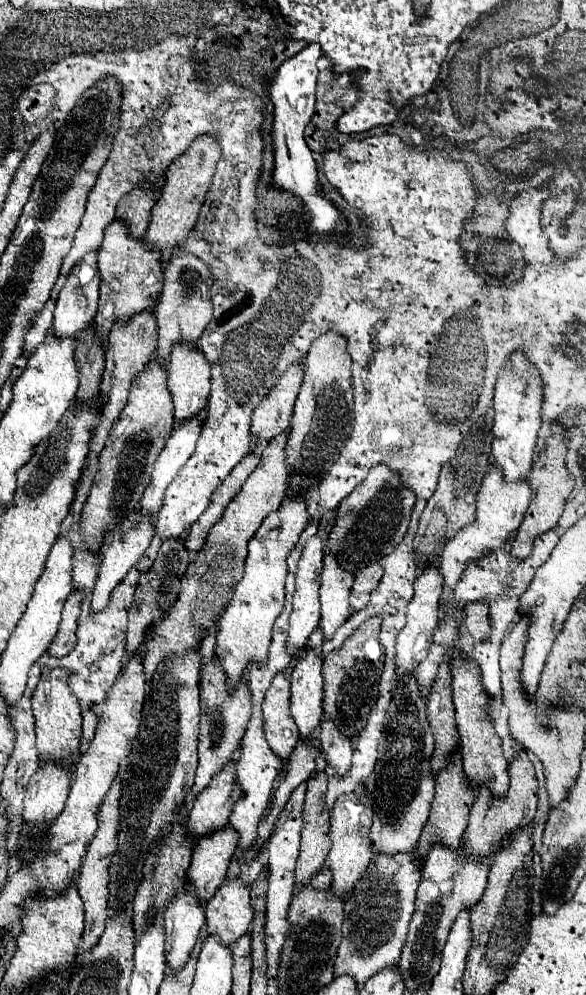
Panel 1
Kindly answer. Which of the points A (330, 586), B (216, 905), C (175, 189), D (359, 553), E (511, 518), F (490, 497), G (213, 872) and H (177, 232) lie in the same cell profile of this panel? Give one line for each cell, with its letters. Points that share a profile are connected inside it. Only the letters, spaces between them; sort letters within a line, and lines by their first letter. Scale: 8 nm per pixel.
A
B
C H
D
E F
G

